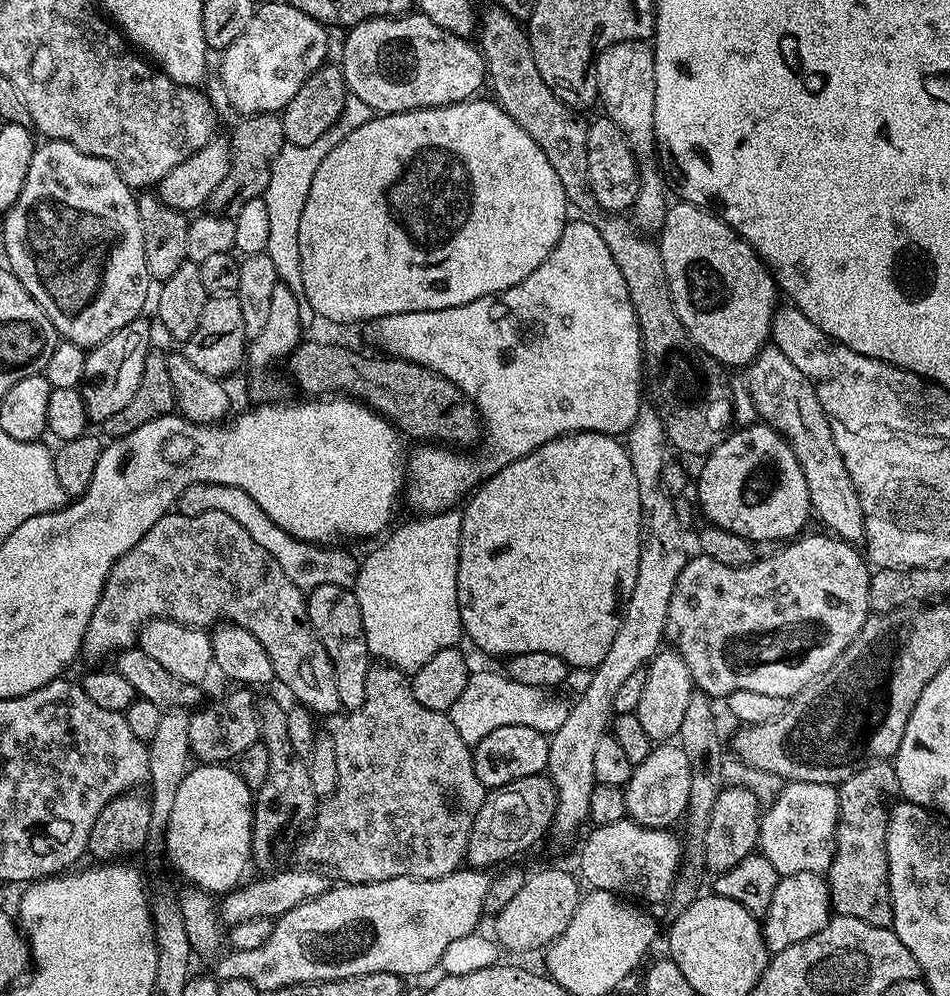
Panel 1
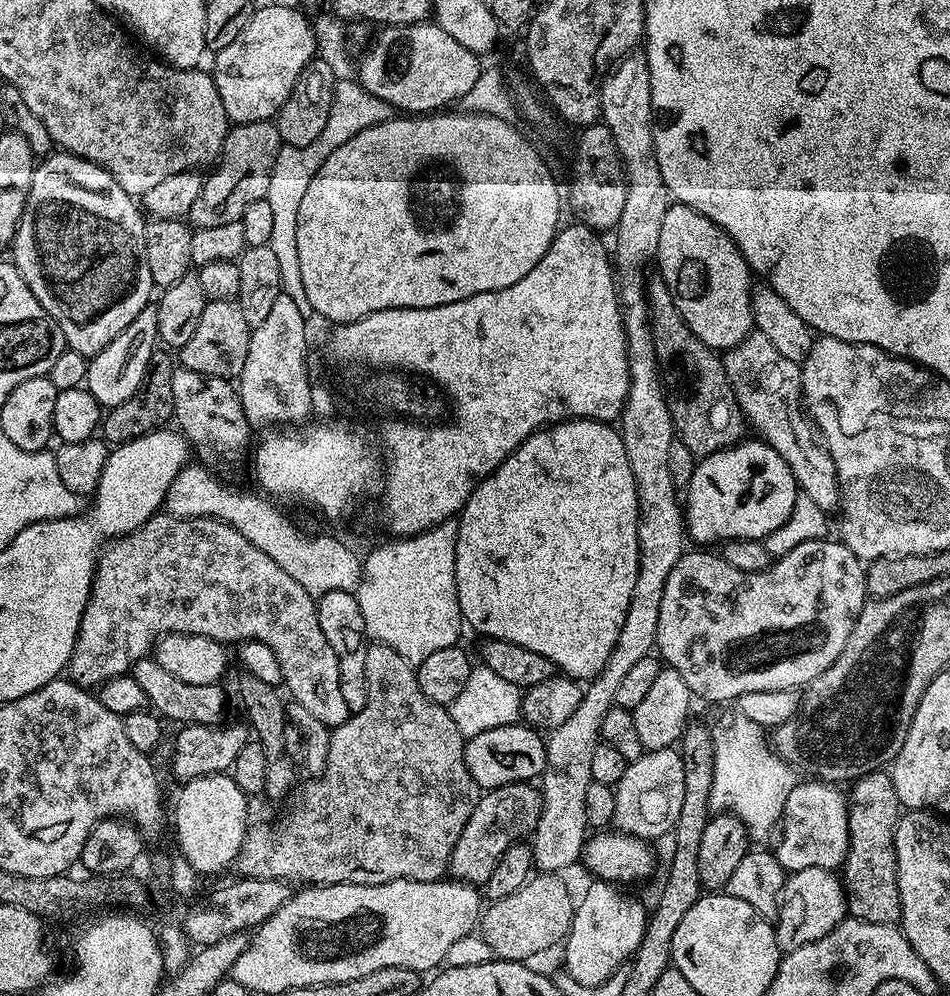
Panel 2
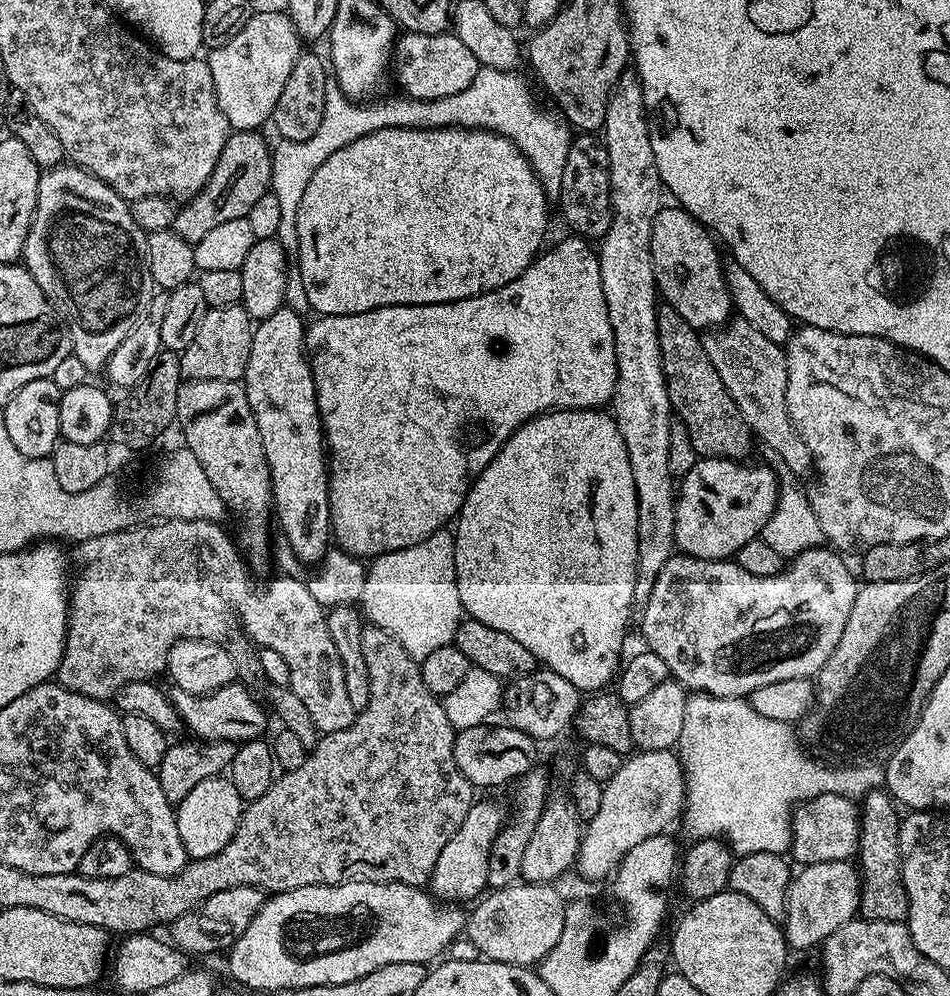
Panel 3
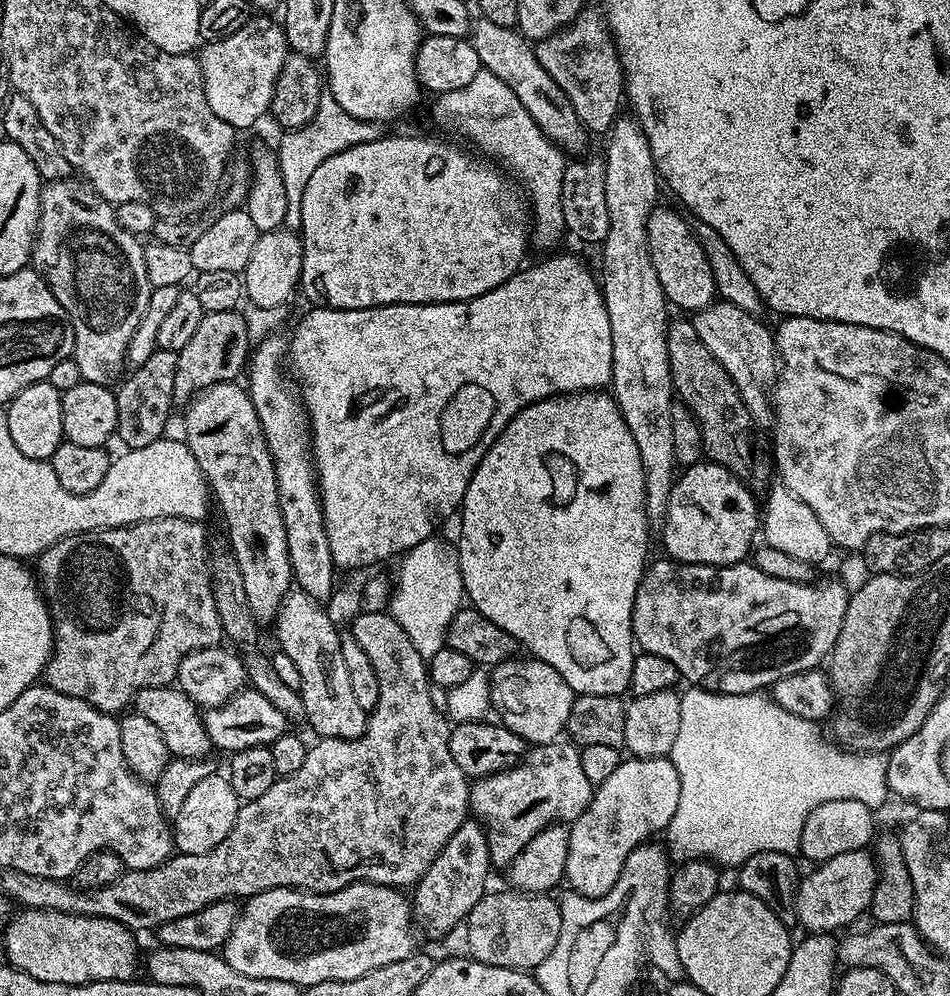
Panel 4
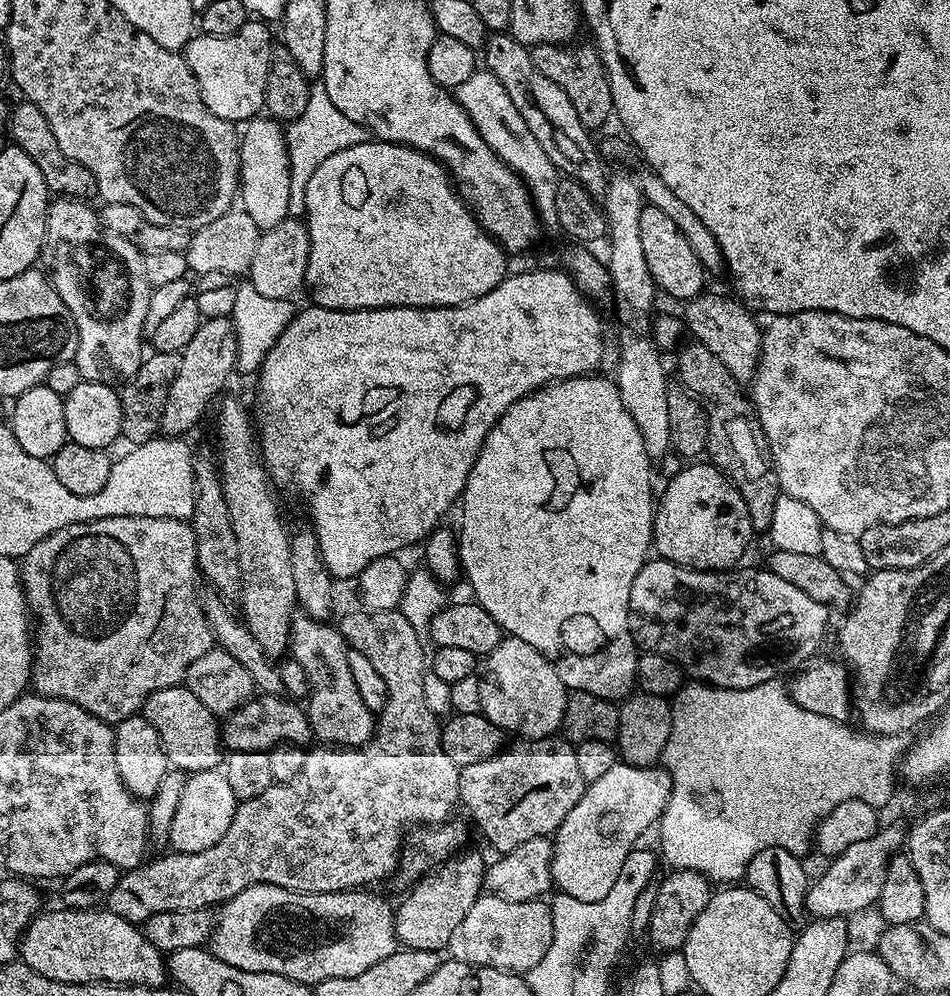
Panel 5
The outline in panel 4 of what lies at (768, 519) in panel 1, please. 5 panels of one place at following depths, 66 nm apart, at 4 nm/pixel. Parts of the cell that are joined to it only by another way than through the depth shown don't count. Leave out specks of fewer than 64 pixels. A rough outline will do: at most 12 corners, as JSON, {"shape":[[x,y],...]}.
{"shape":[[720,464],[675,477],[662,521],[682,564],[741,563],[762,520]]}

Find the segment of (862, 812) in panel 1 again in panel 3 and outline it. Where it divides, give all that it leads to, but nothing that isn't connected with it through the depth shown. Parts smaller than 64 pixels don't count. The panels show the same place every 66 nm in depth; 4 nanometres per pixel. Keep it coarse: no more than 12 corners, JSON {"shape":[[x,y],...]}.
{"shape":[[887,791],[860,808],[859,915],[904,922],[901,813]]}

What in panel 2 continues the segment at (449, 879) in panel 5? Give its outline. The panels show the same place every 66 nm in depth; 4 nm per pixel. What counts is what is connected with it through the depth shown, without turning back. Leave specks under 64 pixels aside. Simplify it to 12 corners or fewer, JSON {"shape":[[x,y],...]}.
{"shape":[[487,789],[450,854],[451,879],[482,886],[531,837],[544,797]]}

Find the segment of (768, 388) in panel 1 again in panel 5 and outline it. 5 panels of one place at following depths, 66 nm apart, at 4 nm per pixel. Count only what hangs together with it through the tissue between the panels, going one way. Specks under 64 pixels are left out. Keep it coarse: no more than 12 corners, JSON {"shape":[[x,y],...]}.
{"shape":[[701,292],[683,308],[691,339],[736,380],[760,366],[761,325],[739,299]]}

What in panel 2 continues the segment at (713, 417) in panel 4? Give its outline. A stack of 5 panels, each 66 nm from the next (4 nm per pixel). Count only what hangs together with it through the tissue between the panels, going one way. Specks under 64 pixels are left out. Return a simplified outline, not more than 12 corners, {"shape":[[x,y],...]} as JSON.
{"shape":[[659,274],[648,321],[677,441],[731,448],[746,421],[723,359],[686,326]]}

